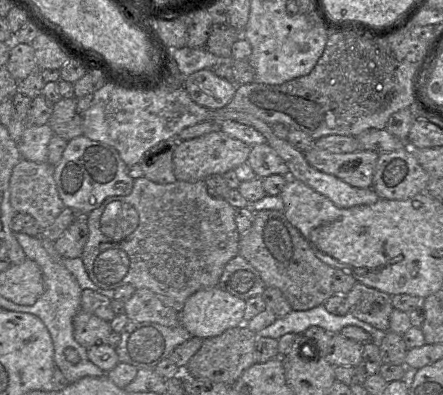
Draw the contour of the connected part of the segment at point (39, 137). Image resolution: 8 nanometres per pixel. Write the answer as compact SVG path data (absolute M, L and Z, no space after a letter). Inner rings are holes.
M48 124L40 126L26 126L18 150L23 159L36 163L47 162L48 144L54 133Z

